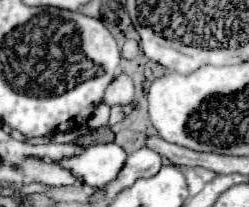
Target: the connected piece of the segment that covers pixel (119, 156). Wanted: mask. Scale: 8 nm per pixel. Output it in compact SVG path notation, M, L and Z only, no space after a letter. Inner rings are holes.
M96 144L88 146L80 156L62 160L76 176L82 176L84 184L104 186L118 178L118 172L126 164L126 150L118 144Z

